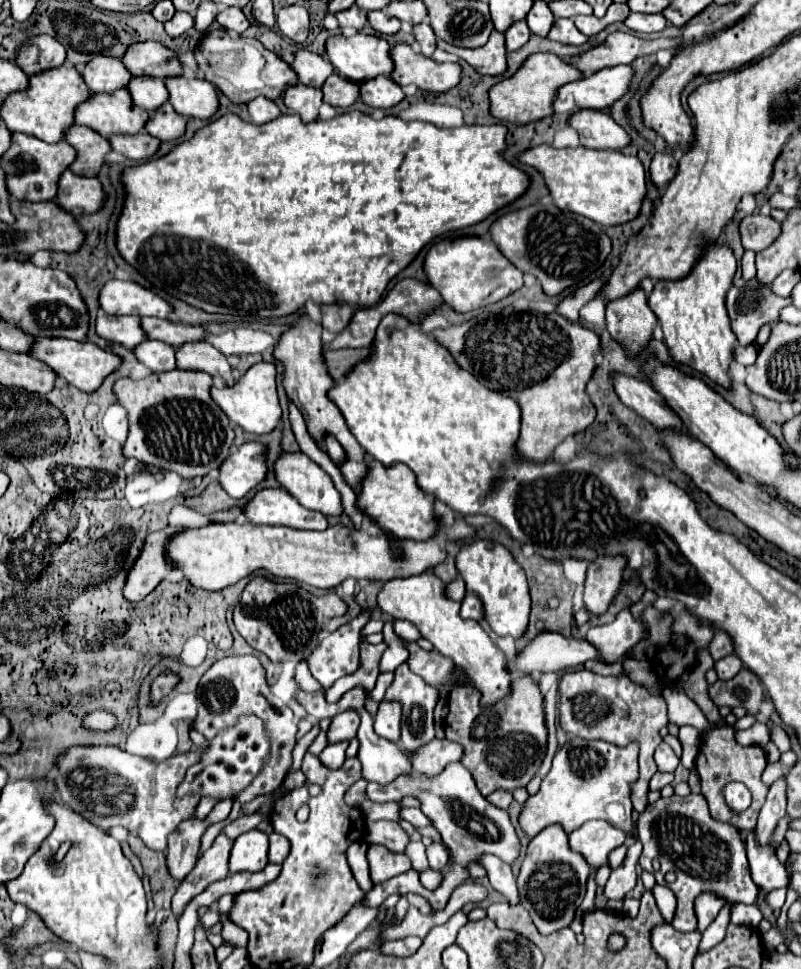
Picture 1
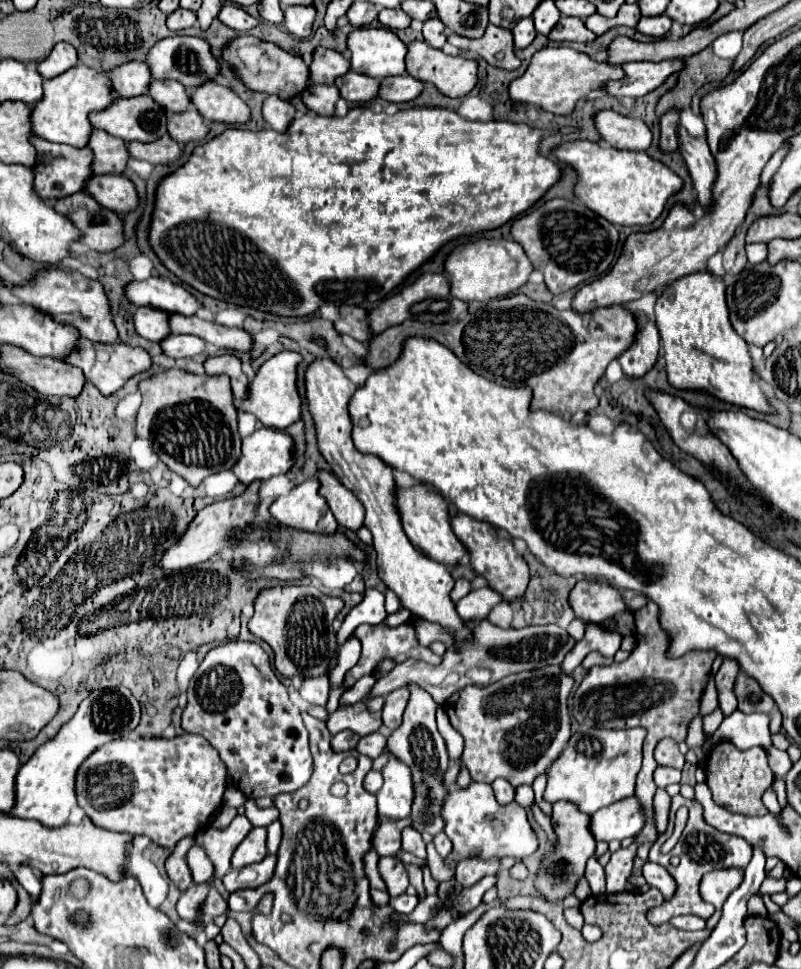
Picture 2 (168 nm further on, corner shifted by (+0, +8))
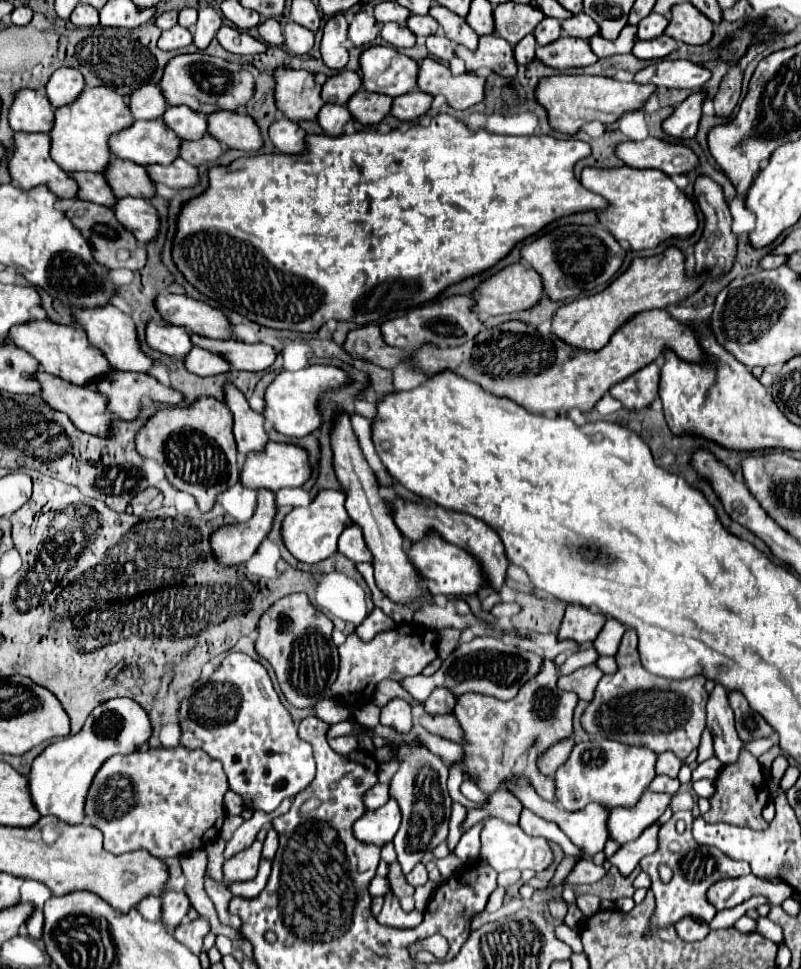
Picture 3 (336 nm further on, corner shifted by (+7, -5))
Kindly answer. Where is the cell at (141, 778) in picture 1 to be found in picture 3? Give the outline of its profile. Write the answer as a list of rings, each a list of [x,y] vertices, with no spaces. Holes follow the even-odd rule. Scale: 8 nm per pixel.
[[[183,746],[151,748],[147,752],[109,758],[89,788],[85,812],[87,820],[103,832],[107,852],[125,854],[133,850],[147,850],[151,856],[165,860],[191,850],[199,850],[215,836],[219,836],[225,820],[223,796],[227,790],[229,784],[221,762],[209,758],[209,754],[203,750],[187,750]]]

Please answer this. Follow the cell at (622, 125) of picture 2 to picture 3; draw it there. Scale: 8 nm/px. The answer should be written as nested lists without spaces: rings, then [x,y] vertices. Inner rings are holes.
[[[653,136],[639,142],[619,144],[617,156],[631,168],[657,168],[667,176],[685,174],[699,168],[699,158],[691,148]]]

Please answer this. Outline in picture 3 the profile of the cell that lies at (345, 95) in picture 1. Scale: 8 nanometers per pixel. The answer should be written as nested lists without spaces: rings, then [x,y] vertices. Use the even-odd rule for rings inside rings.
[[[359,90],[347,104],[349,112],[361,124],[379,124],[391,110],[393,98]]]

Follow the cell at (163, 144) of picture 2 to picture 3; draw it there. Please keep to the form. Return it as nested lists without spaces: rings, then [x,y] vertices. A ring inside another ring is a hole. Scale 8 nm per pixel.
[[[177,158],[169,166],[147,166],[147,174],[153,182],[165,184],[165,186],[175,188],[175,190],[193,188],[193,186],[199,184],[197,168],[193,168],[191,164],[187,164],[181,158]]]

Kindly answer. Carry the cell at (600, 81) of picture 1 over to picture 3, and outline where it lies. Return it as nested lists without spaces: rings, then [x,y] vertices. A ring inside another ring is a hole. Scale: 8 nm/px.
[[[659,60],[635,74],[635,82],[639,84],[691,90],[699,90],[709,78],[711,72],[705,66],[695,64],[691,60]]]

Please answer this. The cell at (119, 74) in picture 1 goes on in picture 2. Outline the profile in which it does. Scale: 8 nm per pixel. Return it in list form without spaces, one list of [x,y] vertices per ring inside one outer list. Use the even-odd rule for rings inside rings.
[[[126,61],[124,65],[118,65],[116,69],[108,69],[106,73],[112,81],[112,89],[120,97],[144,95],[152,81],[148,65],[144,65],[142,61]]]

